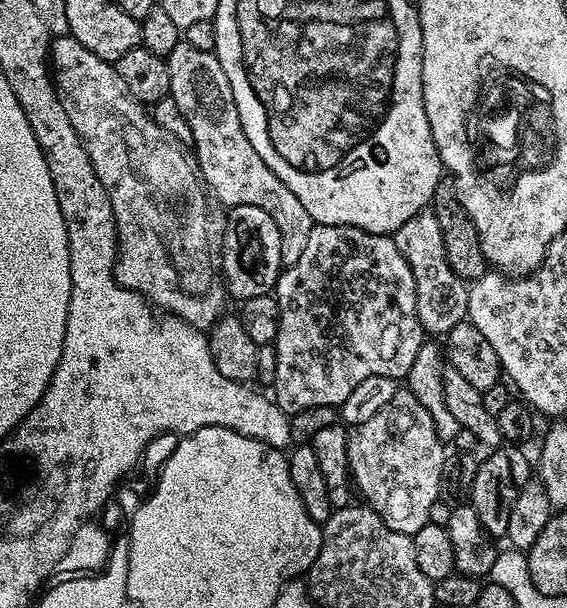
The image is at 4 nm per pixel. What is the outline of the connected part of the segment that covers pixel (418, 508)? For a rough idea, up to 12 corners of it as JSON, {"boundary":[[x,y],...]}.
{"boundary":[[406,387],[348,429],[367,508],[412,538],[442,497],[445,442]]}

